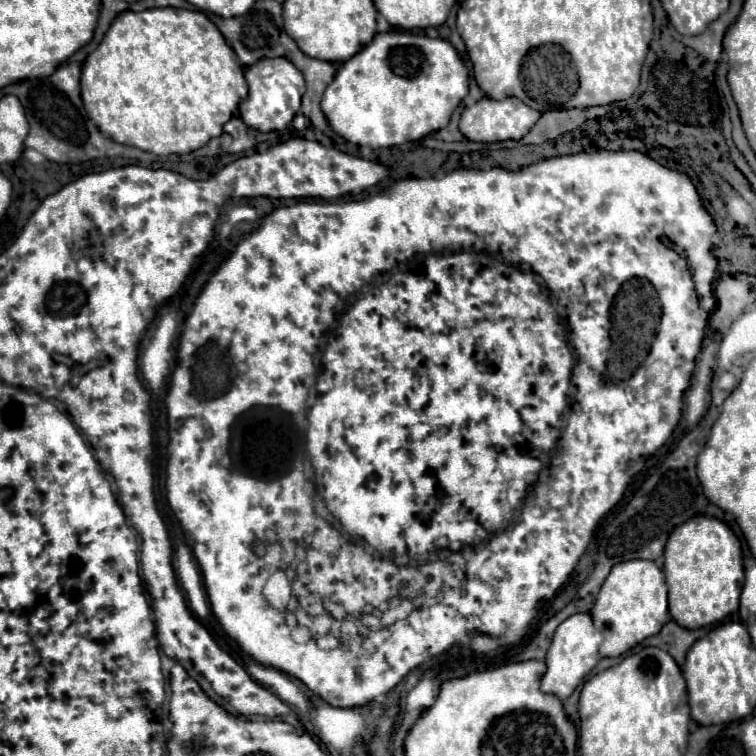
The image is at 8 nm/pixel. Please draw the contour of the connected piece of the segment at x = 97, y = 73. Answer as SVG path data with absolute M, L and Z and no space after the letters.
M128 10L112 22L100 46L88 54L82 64L82 101L100 132L114 142L160 156L188 154L220 136L222 126L232 118L246 94L248 86L240 60L226 44L220 30L216 30L208 16L198 10Z

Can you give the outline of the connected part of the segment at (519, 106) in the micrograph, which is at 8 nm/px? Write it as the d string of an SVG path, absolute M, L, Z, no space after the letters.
M482 98L476 104L464 108L460 116L460 132L472 140L472 142L500 142L500 140L520 140L528 130L538 122L540 112L526 106L518 98L506 98L506 100L492 100Z

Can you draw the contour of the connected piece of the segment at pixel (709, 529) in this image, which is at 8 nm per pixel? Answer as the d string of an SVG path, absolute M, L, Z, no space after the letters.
M696 516L688 522L676 526L668 536L664 550L664 576L668 584L668 610L672 618L682 628L702 628L714 622L720 622L724 616L734 614L738 610L740 590L744 586L744 566L742 566L742 548L736 534L718 518Z

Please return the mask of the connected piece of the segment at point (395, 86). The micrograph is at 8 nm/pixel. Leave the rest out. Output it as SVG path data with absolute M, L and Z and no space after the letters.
M390 30L376 34L376 38L352 56L336 72L322 98L322 112L334 132L358 146L392 148L406 142L416 142L440 128L446 128L454 108L468 94L468 68L460 60L456 48L442 38L428 38L424 34Z

